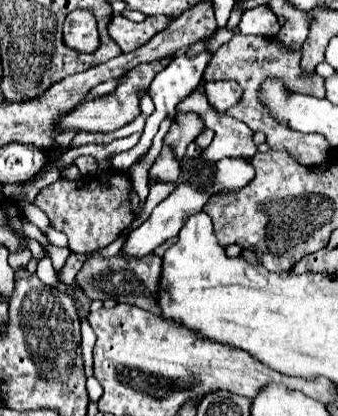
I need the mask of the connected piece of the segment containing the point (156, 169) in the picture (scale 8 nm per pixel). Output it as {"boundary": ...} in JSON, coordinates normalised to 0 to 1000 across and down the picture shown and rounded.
{"boundary":[[[479,351],[473,380],[450,394],[444,413],[438,413],[444,433],[462,433],[467,442],[491,442],[491,438],[521,438],[533,428],[533,394],[521,389],[515,370],[503,356]]]}

